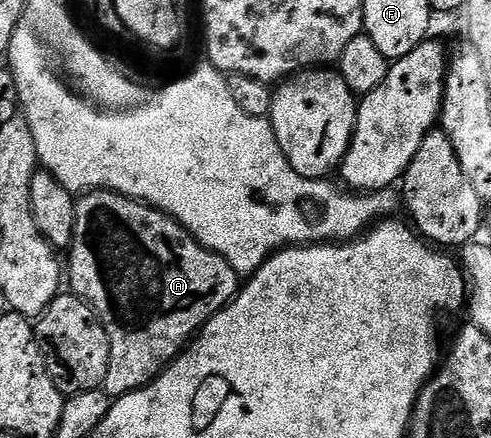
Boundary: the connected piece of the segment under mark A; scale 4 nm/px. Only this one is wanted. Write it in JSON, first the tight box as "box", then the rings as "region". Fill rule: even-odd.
{"box":[69,189,241,399],"region":[[[96,189],[93,193],[85,193],[80,196],[75,202],[75,210],[77,211],[77,219],[69,250],[69,256],[71,256],[69,285],[75,288],[72,289],[74,296],[82,297],[95,310],[99,316],[99,321],[109,335],[111,358],[109,359],[109,371],[105,375],[101,388],[112,399],[124,397],[126,393],[132,393],[135,389],[144,389],[145,386],[150,385],[187,348],[189,339],[194,338],[202,330],[207,320],[218,315],[222,309],[226,309],[234,301],[236,293],[241,288],[241,275],[224,257],[217,255],[211,249],[206,249],[185,226],[174,221],[168,213],[162,213],[161,210],[155,209],[151,205],[144,205],[141,201],[132,201],[130,197],[123,197],[119,193]]]}

